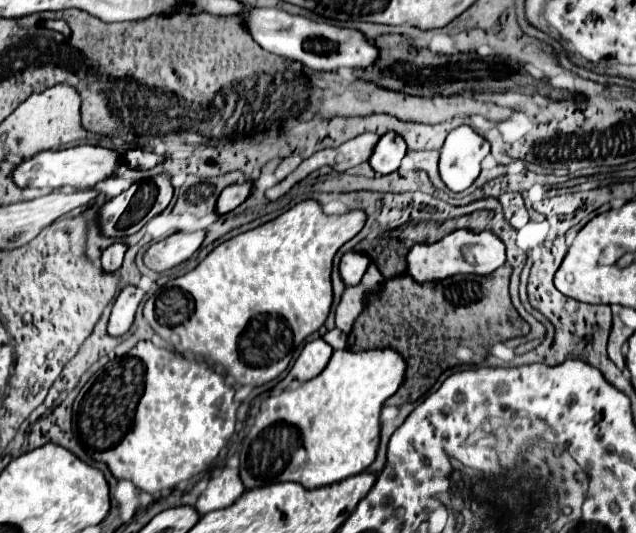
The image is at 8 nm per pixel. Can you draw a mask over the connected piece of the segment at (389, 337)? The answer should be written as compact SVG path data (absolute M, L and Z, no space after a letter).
M501 265L493 273L481 277L481 275L453 275L449 279L437 281L437 283L415 283L409 275L401 275L395 279L387 279L385 287L369 297L369 303L365 311L355 319L351 335L349 335L349 349L351 351L367 351L367 349L395 349L407 363L403 383L399 391L387 399L385 405L397 405L403 403L415 403L421 397L425 397L431 387L437 383L441 373L447 369L459 365L459 359L455 357L455 349L459 345L469 347L475 355L487 355L487 349L493 343L521 337L529 333L529 325L519 317L515 307L509 299L509 275L511 265Z

